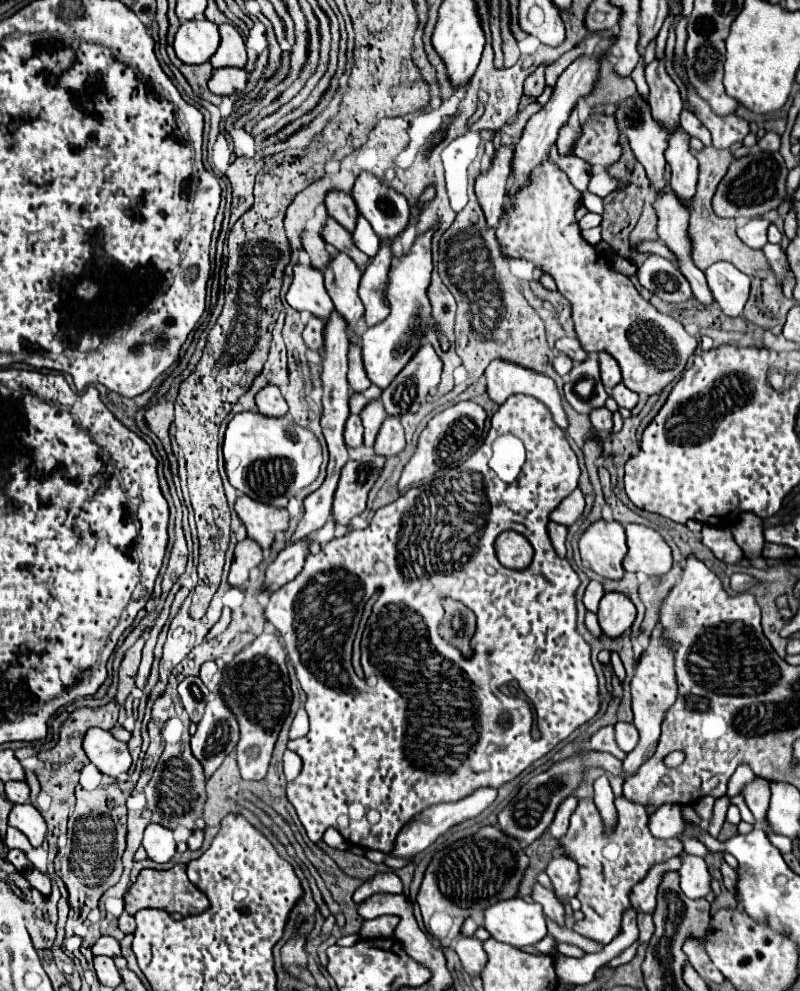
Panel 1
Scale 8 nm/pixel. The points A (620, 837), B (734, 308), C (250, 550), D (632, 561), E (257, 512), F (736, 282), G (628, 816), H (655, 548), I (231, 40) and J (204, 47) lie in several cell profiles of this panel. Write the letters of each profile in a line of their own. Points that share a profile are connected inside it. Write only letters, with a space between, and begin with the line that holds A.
A G
B F
C
D H
E
I
J

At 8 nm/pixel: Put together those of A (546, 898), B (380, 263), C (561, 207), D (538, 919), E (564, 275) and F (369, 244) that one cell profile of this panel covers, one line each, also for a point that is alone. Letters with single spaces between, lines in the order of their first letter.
A
B
C E
D
F

